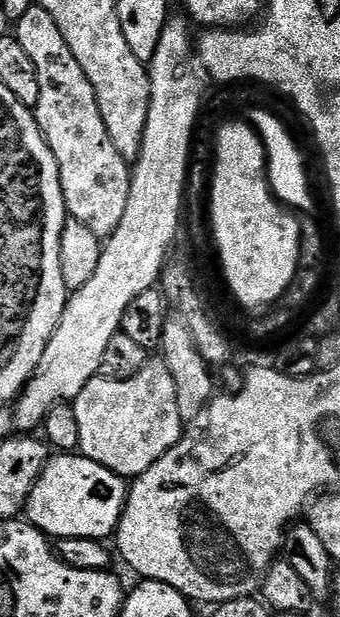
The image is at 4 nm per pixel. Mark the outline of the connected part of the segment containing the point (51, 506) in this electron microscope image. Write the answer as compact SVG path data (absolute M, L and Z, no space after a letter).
M57 454L47 461L44 470L39 474L35 486L29 495L27 520L40 532L50 538L87 538L104 541L105 536L112 537L121 521L125 509L127 480L124 476L116 476L107 466L99 466L99 462L91 462L91 458L80 454Z

